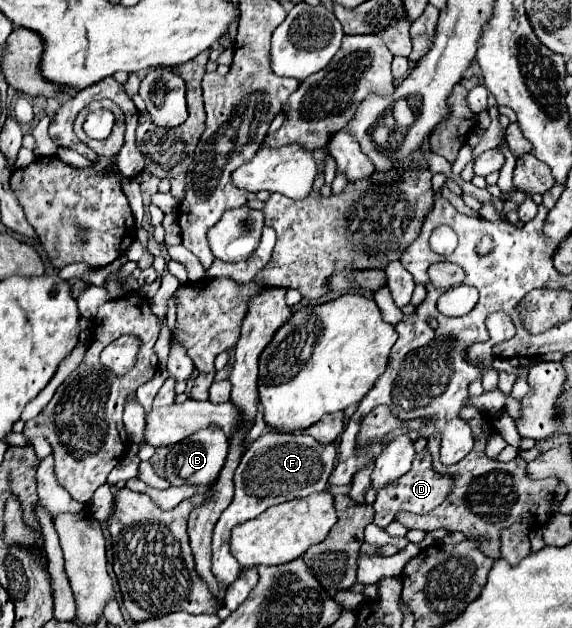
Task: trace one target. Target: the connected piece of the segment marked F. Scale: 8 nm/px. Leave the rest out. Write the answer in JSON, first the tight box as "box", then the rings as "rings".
{"box":[212,433,336,587],"rings":[[[262,433],[242,455],[242,461],[234,473],[236,495],[228,509],[222,513],[214,527],[212,541],[212,575],[218,581],[218,587],[228,587],[238,579],[240,565],[230,553],[230,531],[234,525],[240,525],[248,519],[258,517],[264,509],[292,501],[298,497],[308,497],[310,493],[324,491],[330,473],[334,471],[336,445],[322,445],[306,433]]]}

